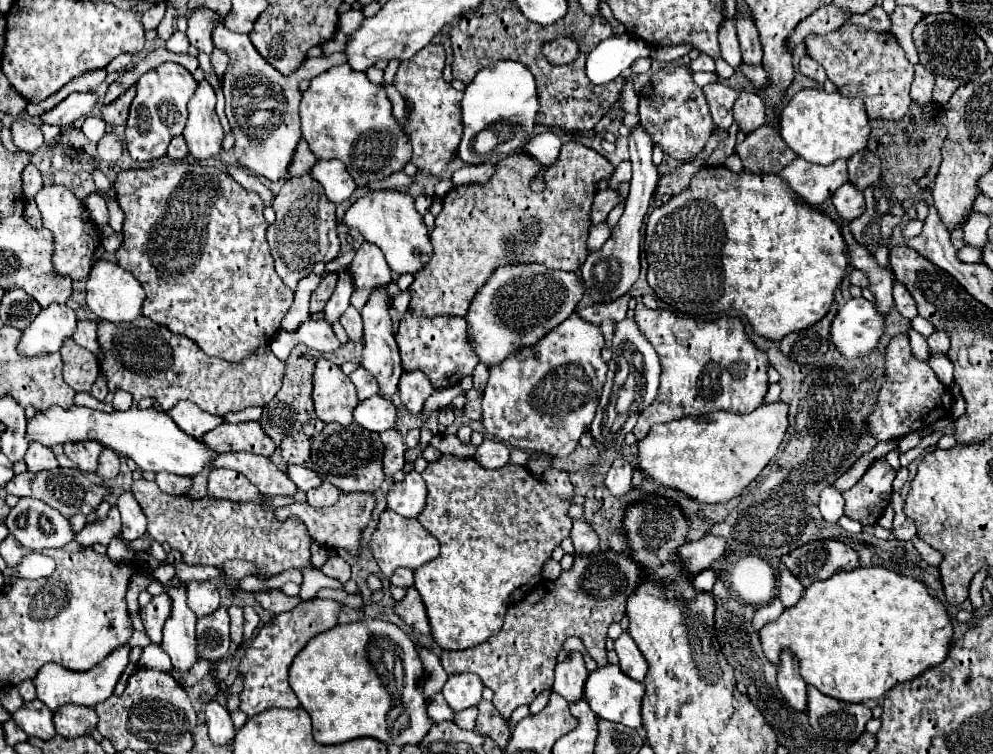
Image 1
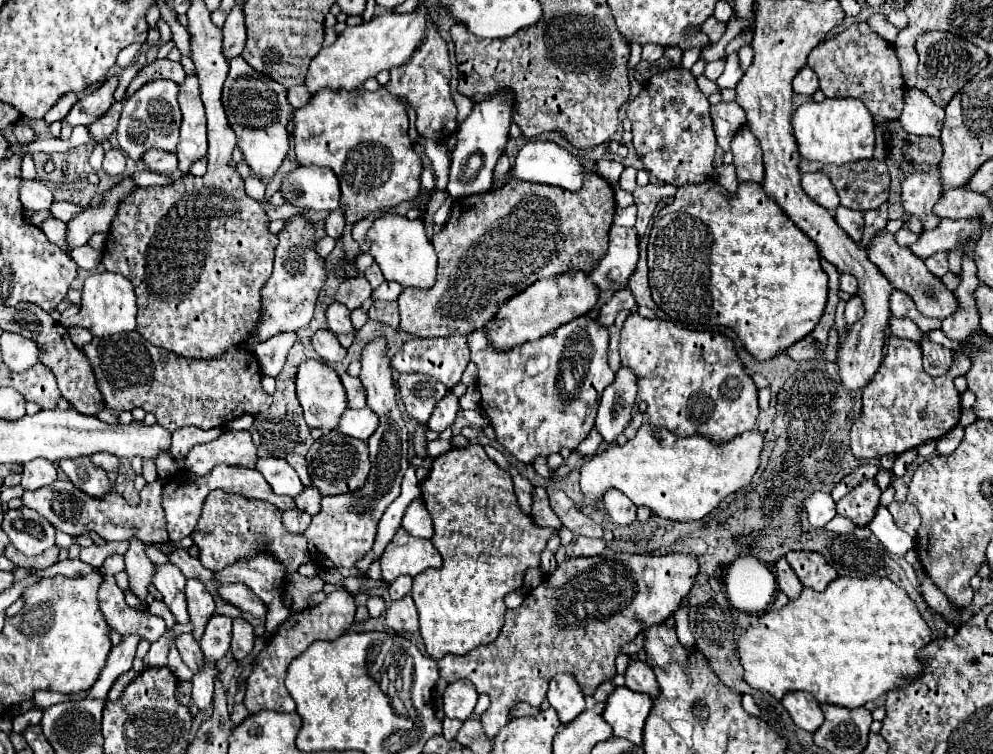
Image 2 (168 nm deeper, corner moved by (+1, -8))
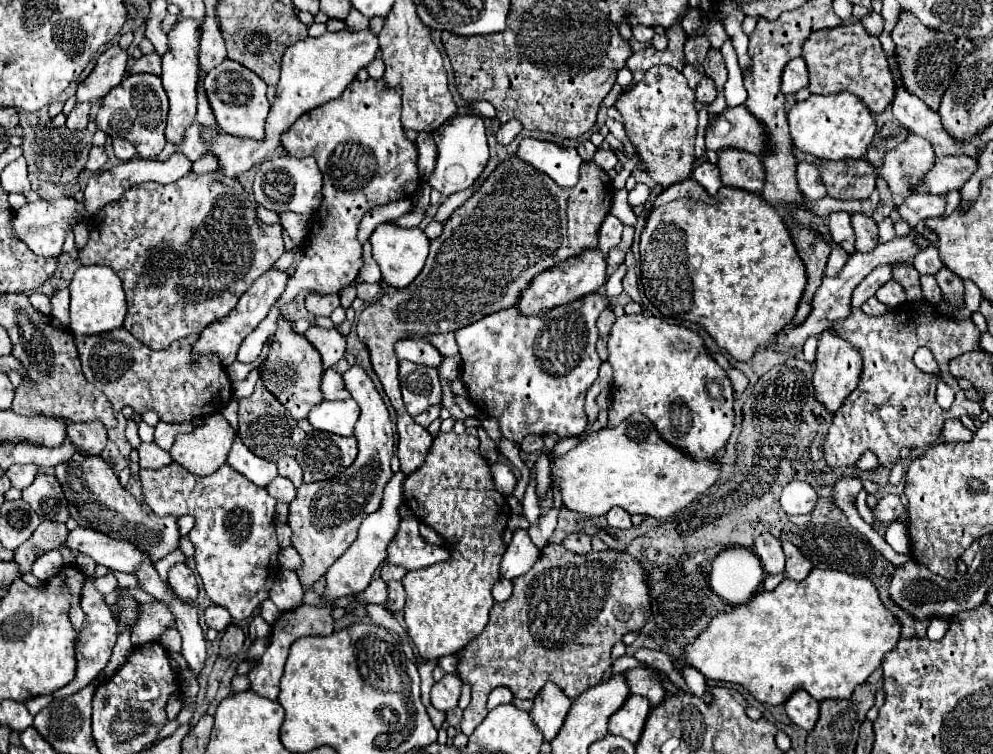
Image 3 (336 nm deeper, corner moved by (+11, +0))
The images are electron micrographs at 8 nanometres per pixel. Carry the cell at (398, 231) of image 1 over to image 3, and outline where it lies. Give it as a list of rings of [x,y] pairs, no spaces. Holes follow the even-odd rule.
[[[383,222],[375,228],[369,240],[373,246],[373,260],[379,264],[381,276],[389,286],[405,288],[423,270],[429,252],[429,240],[421,228],[401,228],[395,222]]]

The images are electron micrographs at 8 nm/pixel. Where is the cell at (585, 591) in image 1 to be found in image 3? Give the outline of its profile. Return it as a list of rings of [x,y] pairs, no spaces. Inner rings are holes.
[[[547,544],[541,548],[535,566],[513,580],[513,594],[509,600],[491,608],[491,620],[483,634],[473,638],[457,652],[457,674],[471,686],[471,702],[463,710],[461,732],[471,736],[475,726],[487,716],[487,696],[497,686],[507,686],[515,698],[535,698],[547,680],[555,682],[573,700],[601,682],[603,674],[611,670],[611,648],[631,630],[641,630],[651,618],[649,574],[641,562],[627,552],[603,550],[589,554],[573,554],[561,544]]]

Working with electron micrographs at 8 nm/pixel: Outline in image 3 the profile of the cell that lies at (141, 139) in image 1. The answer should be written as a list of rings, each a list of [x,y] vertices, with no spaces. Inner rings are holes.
[[[129,74],[115,86],[105,98],[103,108],[97,114],[99,128],[111,138],[129,140],[141,158],[157,158],[165,146],[165,120],[167,120],[167,94],[161,86],[161,78],[155,74]]]

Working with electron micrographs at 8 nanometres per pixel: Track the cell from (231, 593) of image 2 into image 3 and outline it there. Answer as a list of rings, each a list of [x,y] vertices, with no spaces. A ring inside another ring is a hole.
[[[73,454],[69,462],[61,462],[59,466],[55,466],[55,476],[63,486],[65,498],[69,500],[69,514],[79,522],[79,526],[93,528],[111,538],[129,540],[135,546],[145,548],[151,554],[153,562],[165,558],[167,554],[179,548],[177,520],[171,516],[155,518],[155,514],[151,514],[143,502],[137,502],[119,484],[119,478],[115,476],[113,468],[103,458],[99,456],[85,458],[81,454]]]

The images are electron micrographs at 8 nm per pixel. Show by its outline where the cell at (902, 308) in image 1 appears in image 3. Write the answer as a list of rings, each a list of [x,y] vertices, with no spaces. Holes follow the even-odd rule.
[[[889,280],[887,284],[883,284],[875,296],[879,298],[879,302],[887,306],[899,306],[905,302],[905,290],[895,280]]]

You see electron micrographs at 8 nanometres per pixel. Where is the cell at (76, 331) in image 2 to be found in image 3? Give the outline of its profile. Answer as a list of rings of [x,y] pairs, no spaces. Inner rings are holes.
[[[57,290],[51,296],[51,304],[53,304],[53,316],[59,318],[59,322],[69,328],[69,290]]]

